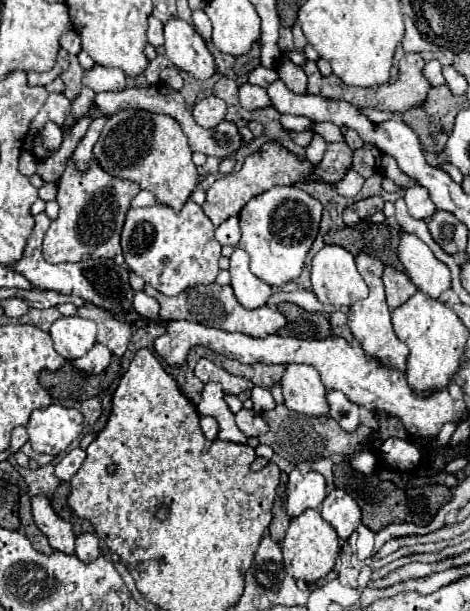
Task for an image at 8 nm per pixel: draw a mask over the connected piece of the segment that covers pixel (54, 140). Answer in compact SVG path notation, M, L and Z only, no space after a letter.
M46 123L42 129L42 143L46 143L46 147L54 147L54 151L60 149L60 143L62 143L60 127L54 123Z

